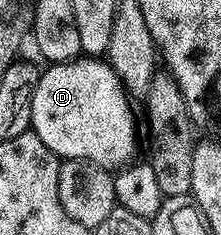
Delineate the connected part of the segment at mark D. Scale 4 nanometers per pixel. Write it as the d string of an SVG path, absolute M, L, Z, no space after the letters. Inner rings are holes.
M80 56L71 62L48 65L46 69L39 75L37 92L33 92L31 117L31 129L41 136L41 144L45 144L45 148L52 150L60 160L80 158L108 168L128 165L136 157L135 114L131 111L132 99L111 63L99 56Z

